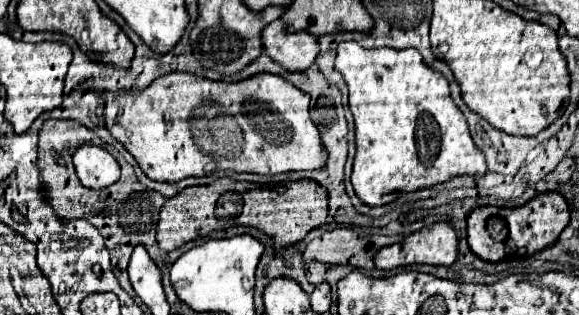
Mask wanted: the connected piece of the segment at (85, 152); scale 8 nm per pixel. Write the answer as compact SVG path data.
M83 143L73 153L73 165L79 181L91 189L103 189L119 179L119 165L105 149Z

